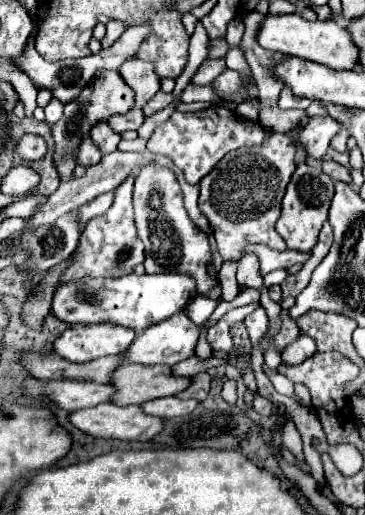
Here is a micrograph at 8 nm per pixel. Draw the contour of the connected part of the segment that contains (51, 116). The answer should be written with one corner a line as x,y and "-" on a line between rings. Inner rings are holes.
52,97
52,101
46,105
46,123
52,127
52,125
56,125
56,121
62,117
62,111
64,111
64,105
60,105
58,103
58,99
54,99

